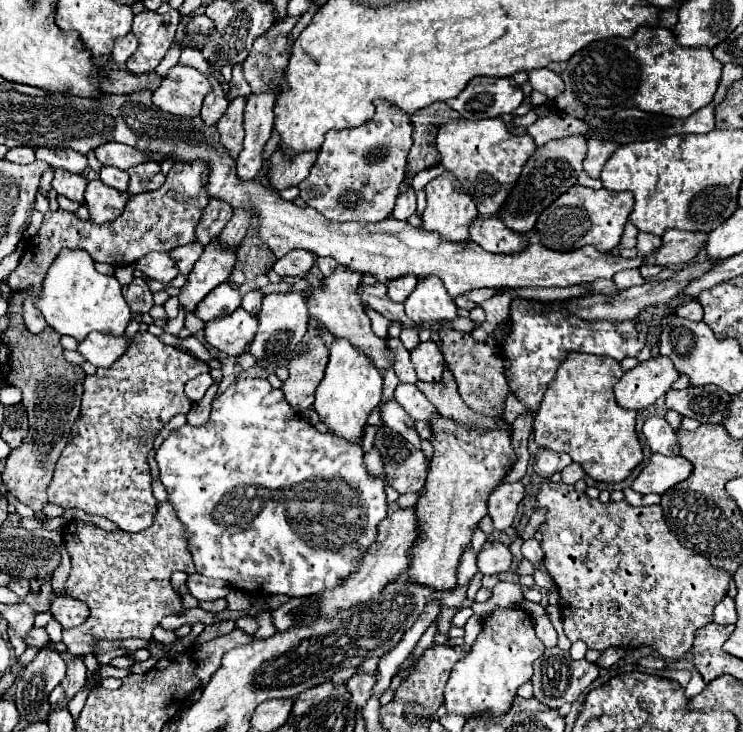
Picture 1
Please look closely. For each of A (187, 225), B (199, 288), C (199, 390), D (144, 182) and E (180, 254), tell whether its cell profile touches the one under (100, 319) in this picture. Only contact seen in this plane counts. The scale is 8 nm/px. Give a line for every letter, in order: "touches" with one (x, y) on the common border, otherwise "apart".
A: touches (56, 257)
B: apart
C: apart
D: apart
E: apart

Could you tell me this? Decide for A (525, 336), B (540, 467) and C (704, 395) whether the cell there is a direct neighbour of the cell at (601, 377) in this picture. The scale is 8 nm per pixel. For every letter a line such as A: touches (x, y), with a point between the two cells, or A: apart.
A: touches (561, 362)
B: touches (558, 451)
C: apart

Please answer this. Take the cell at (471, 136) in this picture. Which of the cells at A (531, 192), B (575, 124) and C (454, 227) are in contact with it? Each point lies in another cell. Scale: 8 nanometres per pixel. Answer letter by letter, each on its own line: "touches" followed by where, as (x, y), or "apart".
A: touches (516, 180)
B: touches (532, 139)
C: touches (465, 191)

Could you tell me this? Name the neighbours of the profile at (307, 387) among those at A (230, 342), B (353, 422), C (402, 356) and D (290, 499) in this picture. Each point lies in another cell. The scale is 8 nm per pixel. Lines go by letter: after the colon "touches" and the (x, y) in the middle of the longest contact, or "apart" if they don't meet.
A: apart
B: touches (322, 378)
C: apart
D: touches (288, 402)

